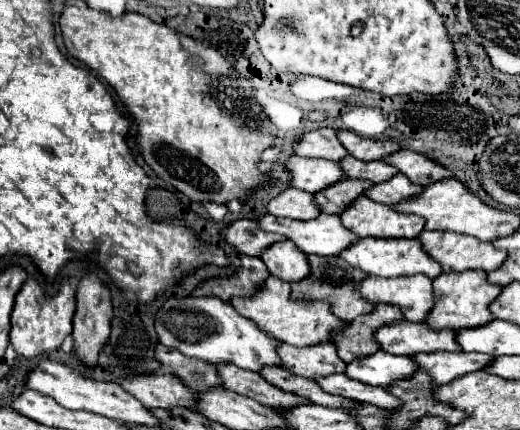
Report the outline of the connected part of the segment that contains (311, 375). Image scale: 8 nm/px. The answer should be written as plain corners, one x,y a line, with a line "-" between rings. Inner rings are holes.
326,342
310,348
296,348
290,344
282,344
278,348
278,356
282,358
284,368
308,380
318,380
328,374
346,370
346,362
338,358
334,342

